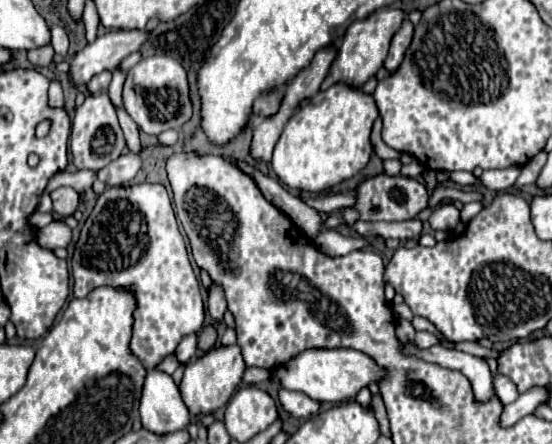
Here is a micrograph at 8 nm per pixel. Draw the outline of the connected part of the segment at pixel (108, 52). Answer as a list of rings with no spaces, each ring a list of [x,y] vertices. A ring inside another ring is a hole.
[[[111,31],[85,45],[73,59],[69,59],[69,79],[73,87],[87,85],[89,79],[101,71],[111,71],[129,53],[139,51],[141,43],[147,41],[147,33],[133,31]]]

